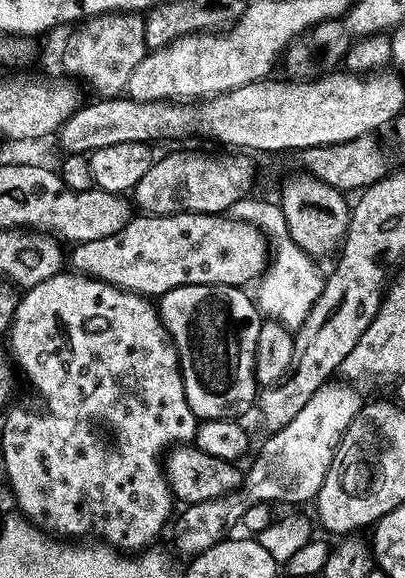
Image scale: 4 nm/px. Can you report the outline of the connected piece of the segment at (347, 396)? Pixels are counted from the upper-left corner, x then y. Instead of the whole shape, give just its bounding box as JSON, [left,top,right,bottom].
[172,380,364,559]

